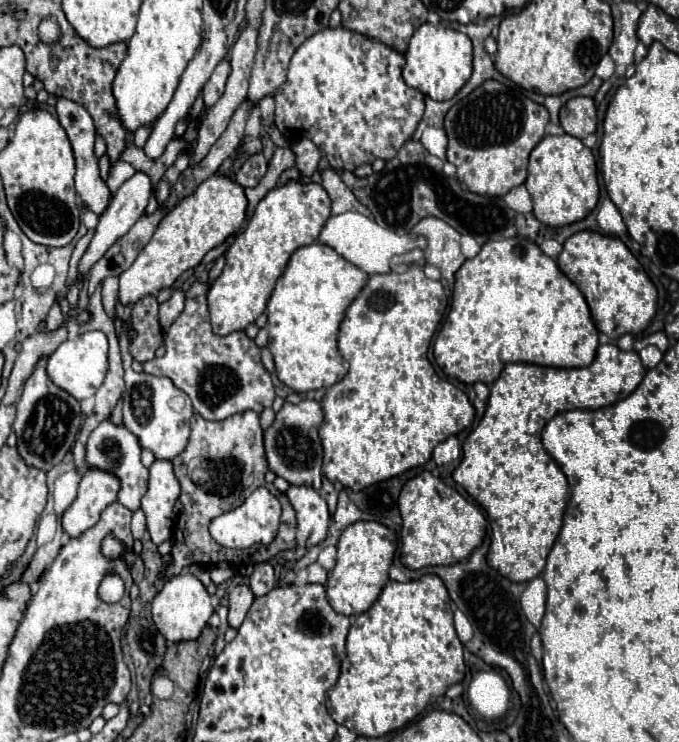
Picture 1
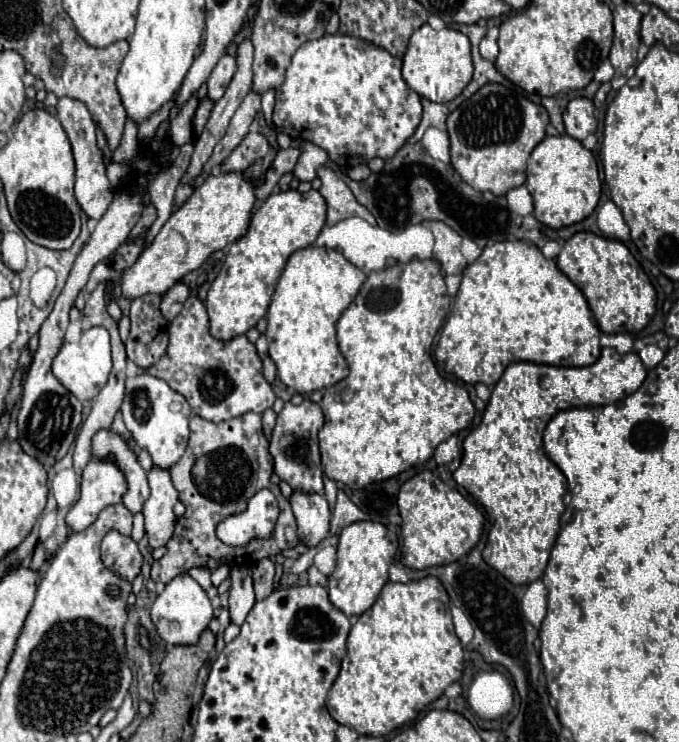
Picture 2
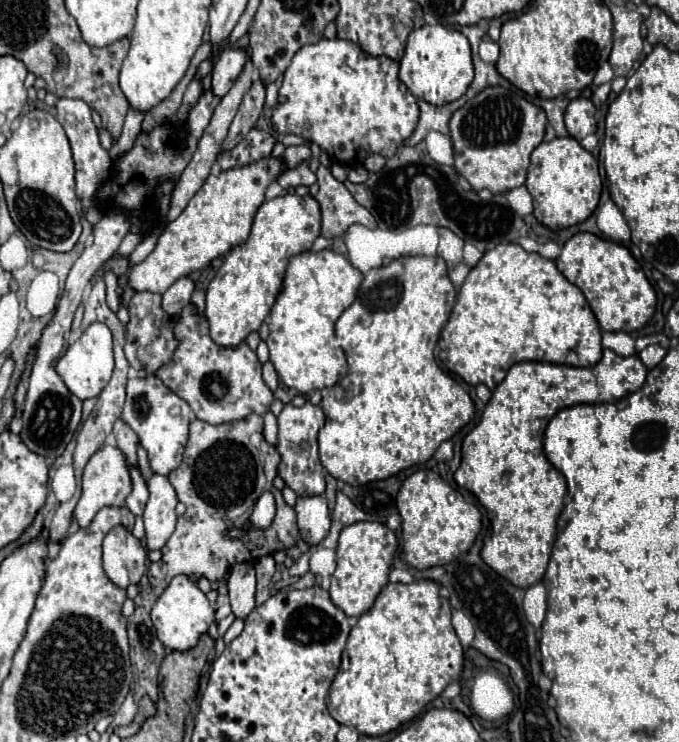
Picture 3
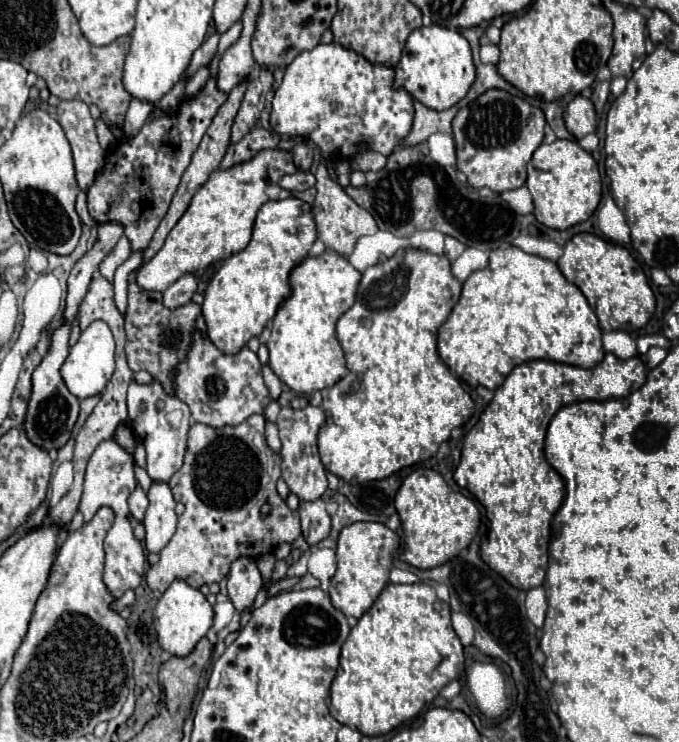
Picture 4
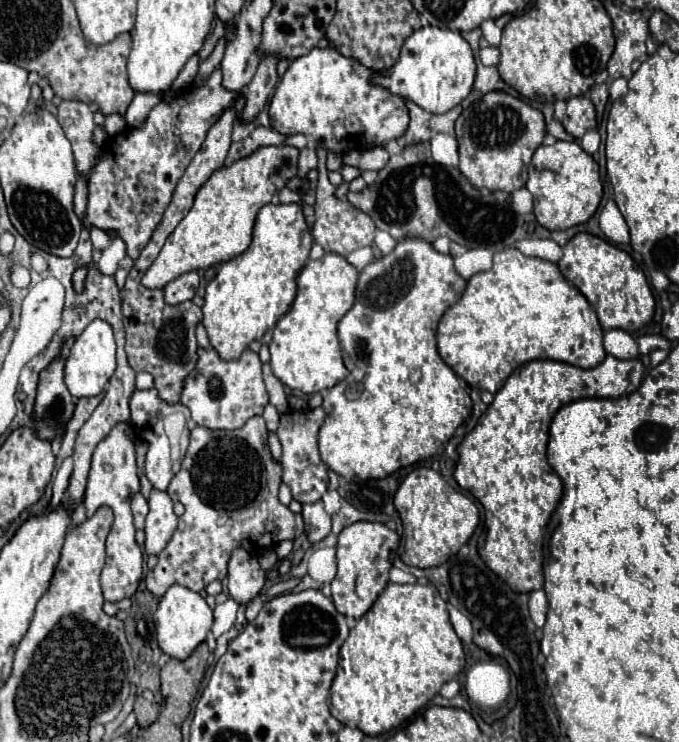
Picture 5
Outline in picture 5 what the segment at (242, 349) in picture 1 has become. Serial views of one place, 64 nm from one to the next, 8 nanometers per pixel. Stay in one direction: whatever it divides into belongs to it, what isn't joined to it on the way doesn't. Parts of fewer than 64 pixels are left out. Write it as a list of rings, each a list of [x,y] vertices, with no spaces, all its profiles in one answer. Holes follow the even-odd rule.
[[[198,348],[196,370],[186,378],[182,404],[190,408],[192,420],[208,430],[236,430],[248,418],[260,416],[268,404],[268,392],[262,380],[262,362],[256,352],[244,350],[238,360],[222,360],[214,348]]]

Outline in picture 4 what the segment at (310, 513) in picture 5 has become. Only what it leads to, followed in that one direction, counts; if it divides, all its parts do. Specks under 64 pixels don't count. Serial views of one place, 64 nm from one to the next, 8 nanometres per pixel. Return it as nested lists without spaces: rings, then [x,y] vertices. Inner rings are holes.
[[[324,500],[314,502],[300,502],[300,518],[302,518],[302,532],[310,546],[318,544],[330,534],[330,516],[324,508]]]

